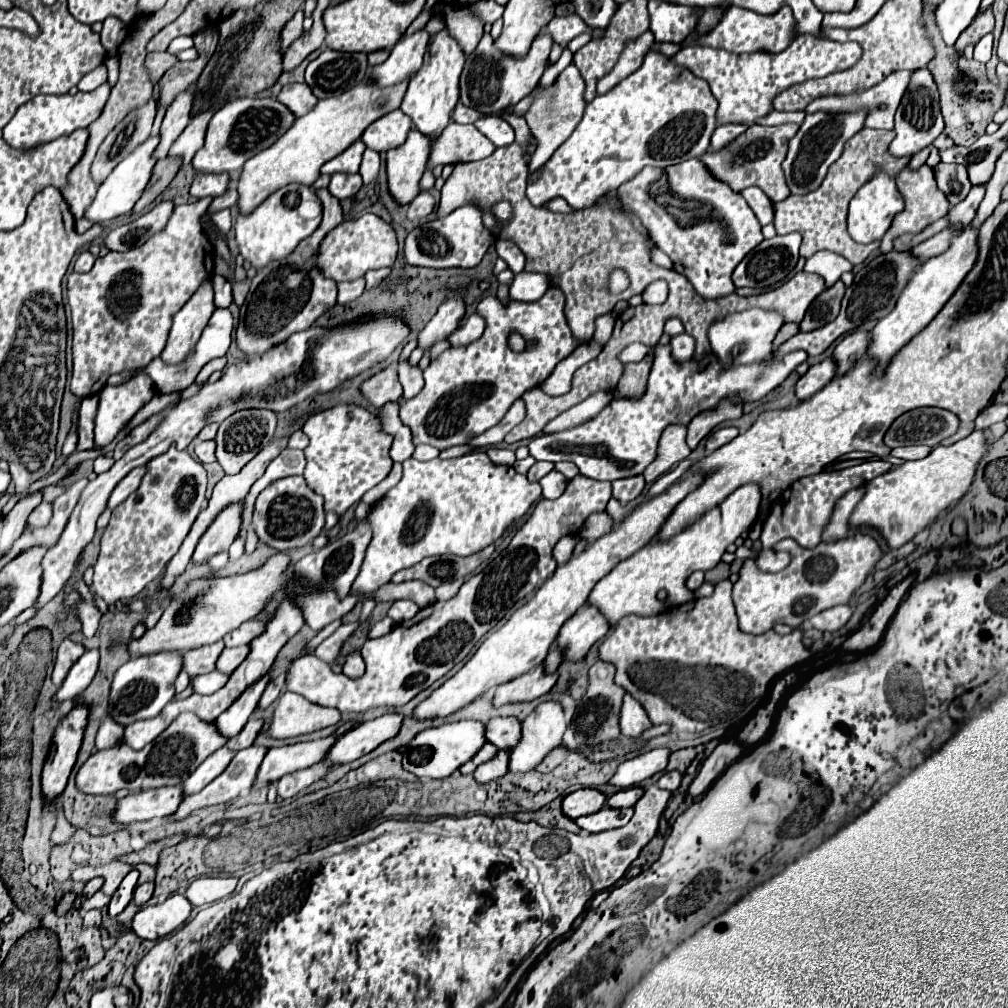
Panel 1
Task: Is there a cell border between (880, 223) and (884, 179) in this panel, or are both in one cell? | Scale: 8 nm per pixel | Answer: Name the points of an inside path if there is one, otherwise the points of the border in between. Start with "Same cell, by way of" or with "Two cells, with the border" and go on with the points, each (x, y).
Same cell, by way of (879, 222)

